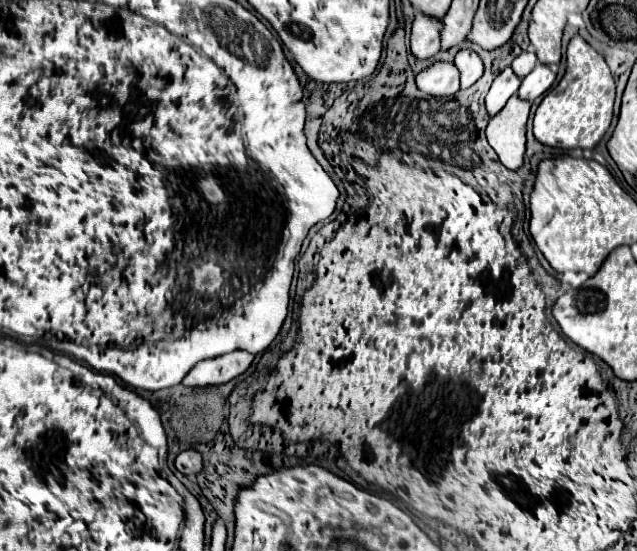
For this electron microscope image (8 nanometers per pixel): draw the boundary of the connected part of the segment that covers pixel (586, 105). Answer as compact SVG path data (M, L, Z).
M573 36L567 48L567 69L563 80L547 92L533 118L533 134L545 146L591 150L599 144L613 118L615 80L605 58L581 36Z

